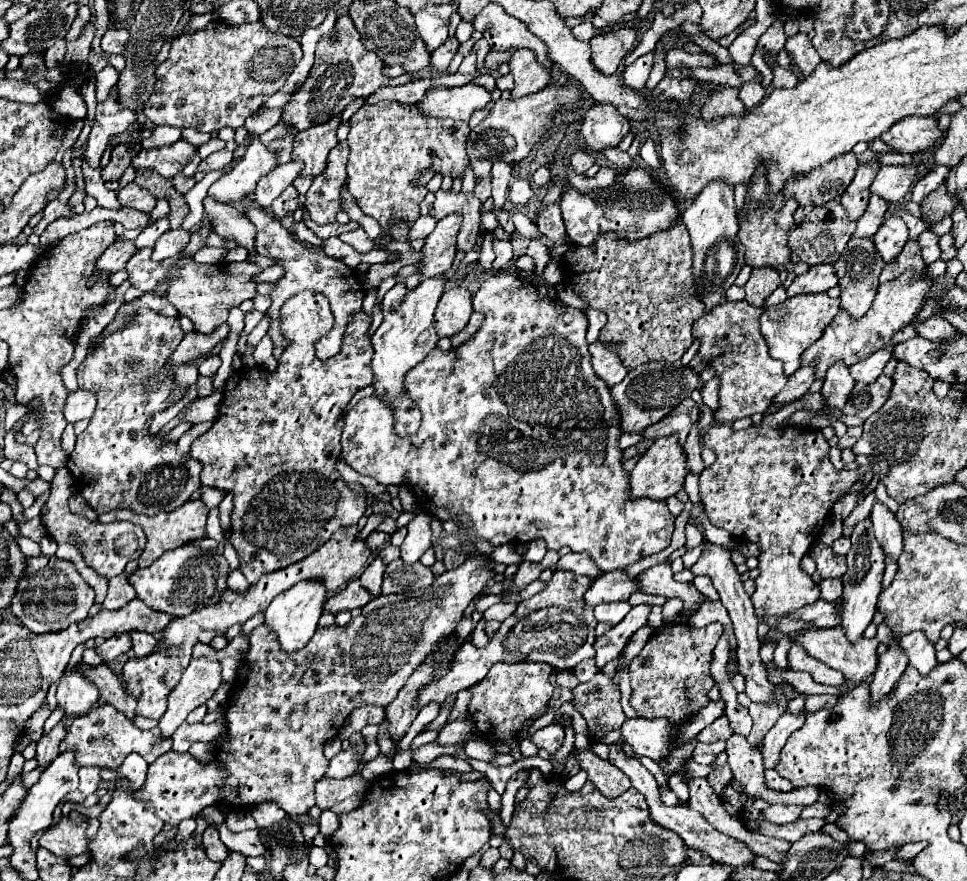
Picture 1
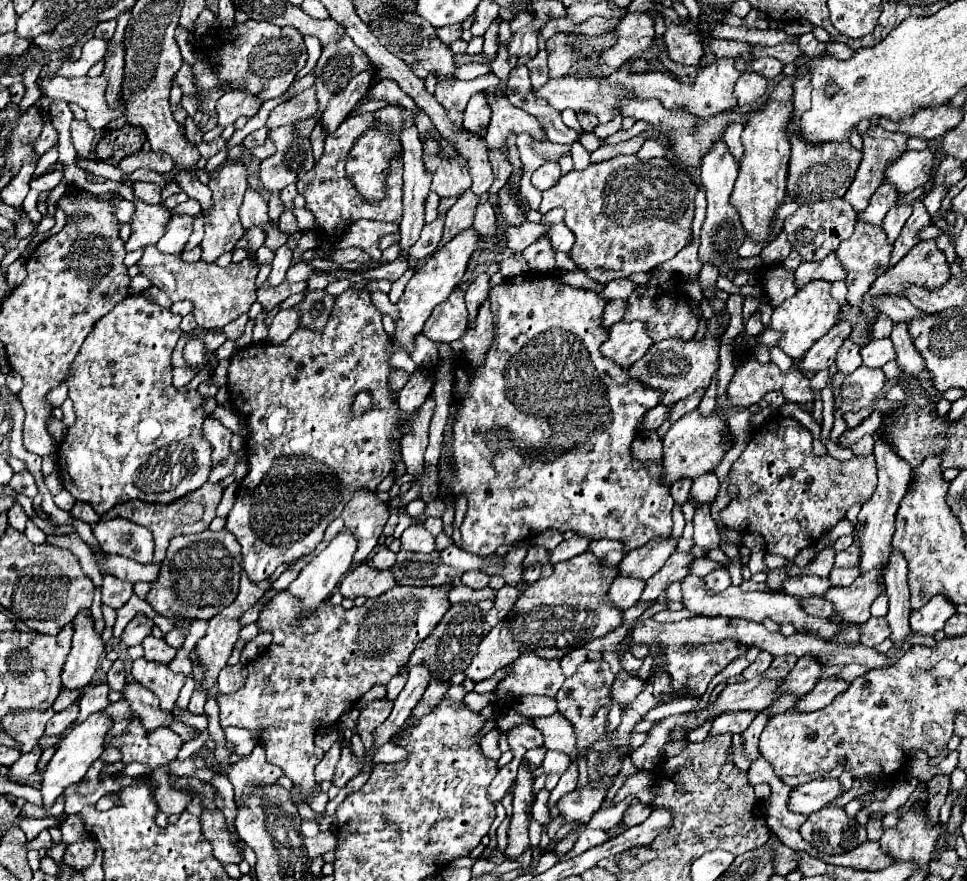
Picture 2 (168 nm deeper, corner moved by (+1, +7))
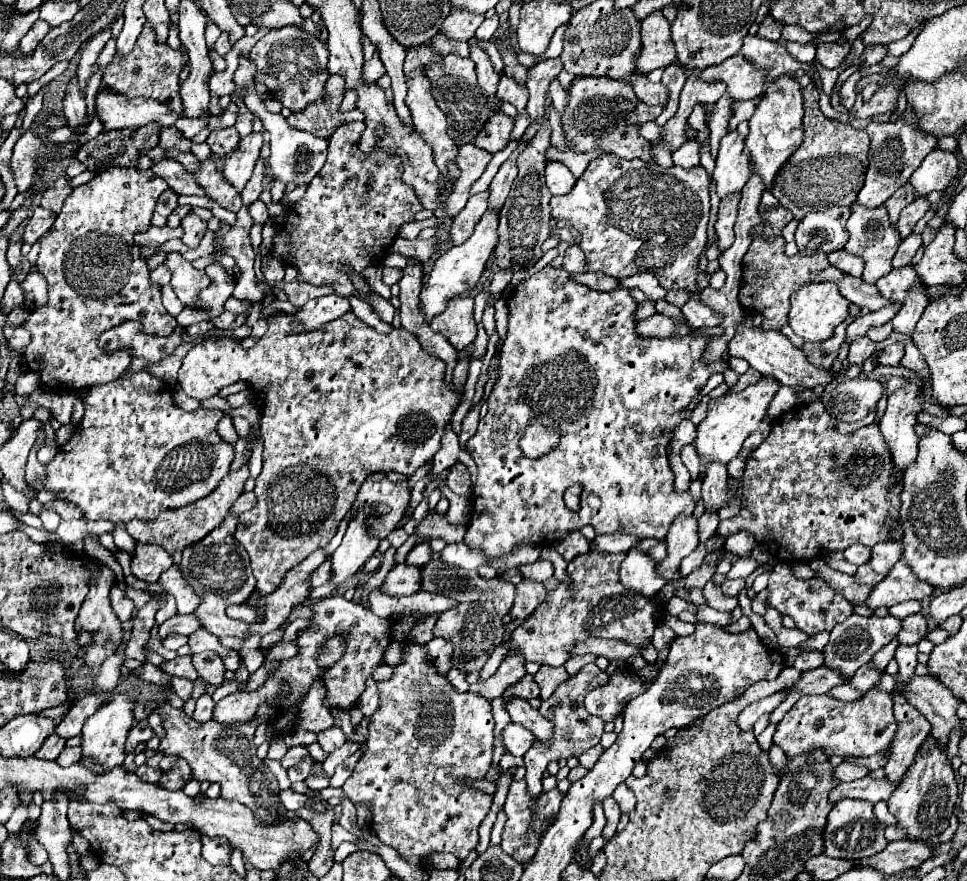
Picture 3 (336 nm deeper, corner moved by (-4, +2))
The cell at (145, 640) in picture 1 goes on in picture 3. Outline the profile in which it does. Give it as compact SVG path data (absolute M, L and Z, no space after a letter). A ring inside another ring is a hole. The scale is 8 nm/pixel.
M184 655L184 657L176 657L172 661L166 661L162 665L162 669L168 673L168 675L178 675L178 677L186 677L190 681L196 681L198 679L198 673L190 661L190 655Z

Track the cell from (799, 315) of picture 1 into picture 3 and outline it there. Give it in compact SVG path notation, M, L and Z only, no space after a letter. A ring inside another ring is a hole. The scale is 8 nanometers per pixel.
M830 281L822 283L806 283L798 287L790 297L790 313L788 321L796 335L800 335L804 341L824 341L830 339L834 329L848 317L848 301L840 295L838 285Z

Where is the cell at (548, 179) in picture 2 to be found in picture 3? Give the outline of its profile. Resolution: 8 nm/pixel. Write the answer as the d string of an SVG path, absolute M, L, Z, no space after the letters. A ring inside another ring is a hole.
M558 161L548 163L544 177L546 177L546 187L550 189L552 195L566 195L576 183L576 177L570 173L570 169Z

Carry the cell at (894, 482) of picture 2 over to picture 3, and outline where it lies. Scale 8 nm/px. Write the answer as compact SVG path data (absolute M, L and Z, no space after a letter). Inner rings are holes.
M908 377L906 387L890 393L886 413L880 419L880 431L890 447L894 467L904 471L914 463L918 453L918 435L914 425L916 417L922 411L922 403L918 401L922 391L922 381L918 377Z

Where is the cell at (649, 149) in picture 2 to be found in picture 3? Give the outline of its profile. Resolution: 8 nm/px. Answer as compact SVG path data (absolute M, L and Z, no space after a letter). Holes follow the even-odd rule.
M686 141L680 149L676 149L672 153L672 159L674 159L674 165L680 165L680 167L698 165L698 143L696 141Z

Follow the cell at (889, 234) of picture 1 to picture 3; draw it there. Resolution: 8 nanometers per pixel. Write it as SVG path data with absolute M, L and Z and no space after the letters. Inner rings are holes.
M916 197L916 199L902 211L902 215L900 215L898 223L896 223L896 229L898 229L898 233L900 233L902 239L906 239L906 237L912 233L914 225L918 223L918 219L920 219L928 209L930 209L928 199L926 199L926 197Z

